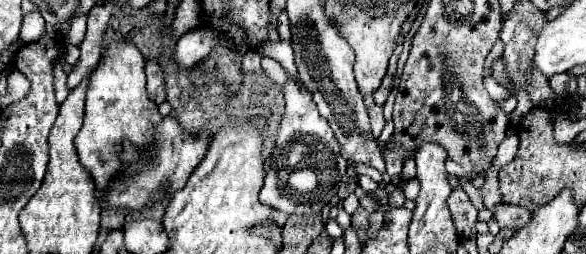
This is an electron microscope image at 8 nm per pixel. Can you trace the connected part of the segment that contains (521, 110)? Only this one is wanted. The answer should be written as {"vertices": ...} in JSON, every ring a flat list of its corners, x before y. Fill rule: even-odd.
{"vertices":[[517,90,515,96,517,96,517,108,515,108,515,112,511,114,511,122,513,122,513,124,533,108,533,102,531,102,527,90]]}

